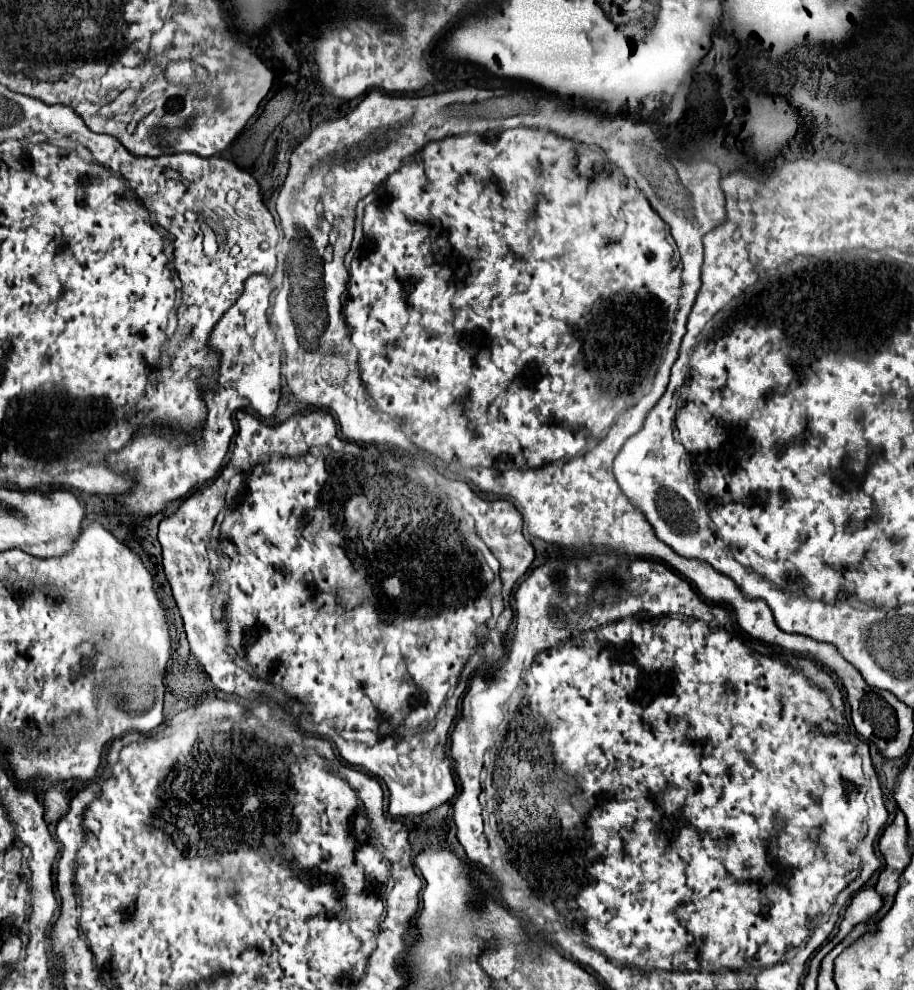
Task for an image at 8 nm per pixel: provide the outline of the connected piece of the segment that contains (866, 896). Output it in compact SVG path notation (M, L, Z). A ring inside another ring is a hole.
M870 888L870 890L860 890L860 892L852 898L852 902L850 902L846 914L844 914L844 920L840 922L838 934L836 934L828 944L840 944L840 942L846 938L846 934L850 934L850 932L854 930L856 924L870 920L880 908L882 908L882 898L876 894L874 888Z

